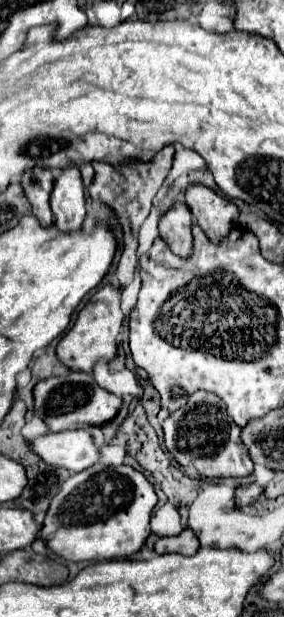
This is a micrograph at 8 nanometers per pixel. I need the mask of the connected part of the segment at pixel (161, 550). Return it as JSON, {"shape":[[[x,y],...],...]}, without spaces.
{"shape":[[[186,528],[182,530],[178,536],[170,536],[170,538],[158,538],[156,542],[156,554],[168,554],[168,552],[178,552],[178,554],[184,554],[184,556],[190,556],[190,554],[196,554],[200,548],[200,542],[196,538],[196,534]]]}

